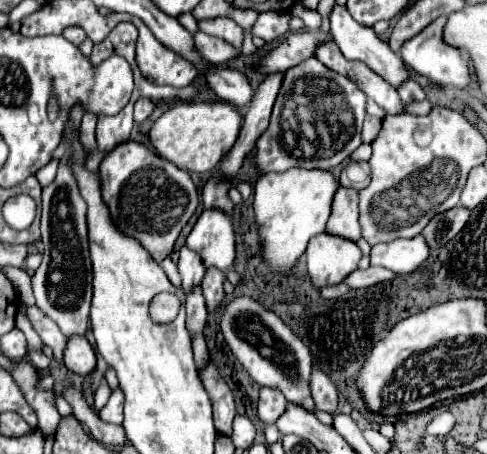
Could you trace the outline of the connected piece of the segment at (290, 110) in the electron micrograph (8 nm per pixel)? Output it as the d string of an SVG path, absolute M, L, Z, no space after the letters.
M314 57L306 59L300 65L286 71L282 89L274 103L270 125L256 141L256 147L252 153L252 163L256 169L260 169L260 173L288 171L294 167L330 171L330 169L338 167L344 159L348 159L350 153L362 143L360 131L362 131L364 115L366 115L366 95L354 81L328 69L324 63L320 63Z

